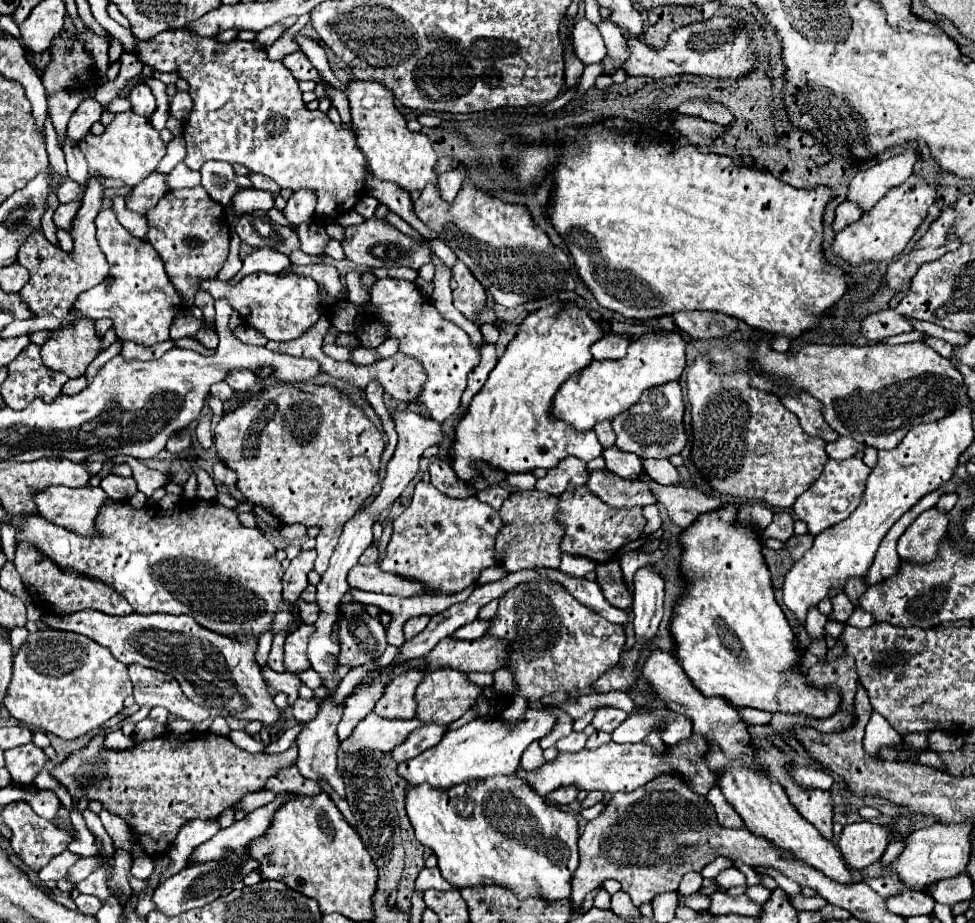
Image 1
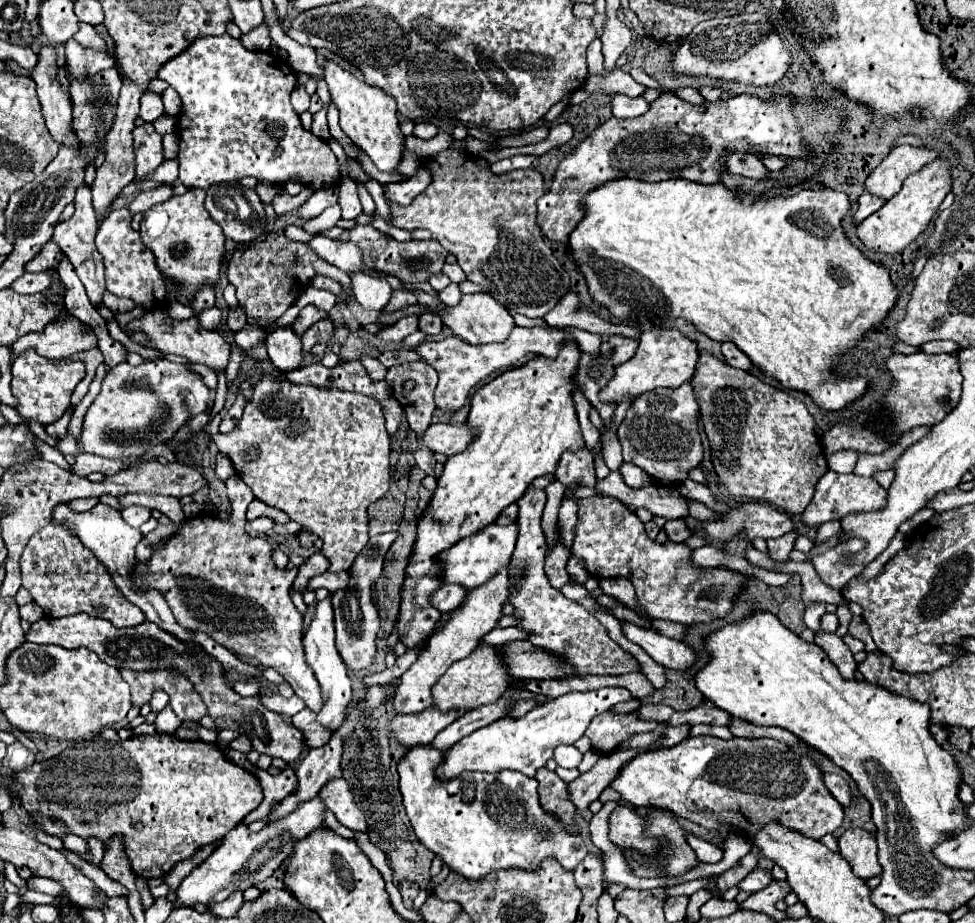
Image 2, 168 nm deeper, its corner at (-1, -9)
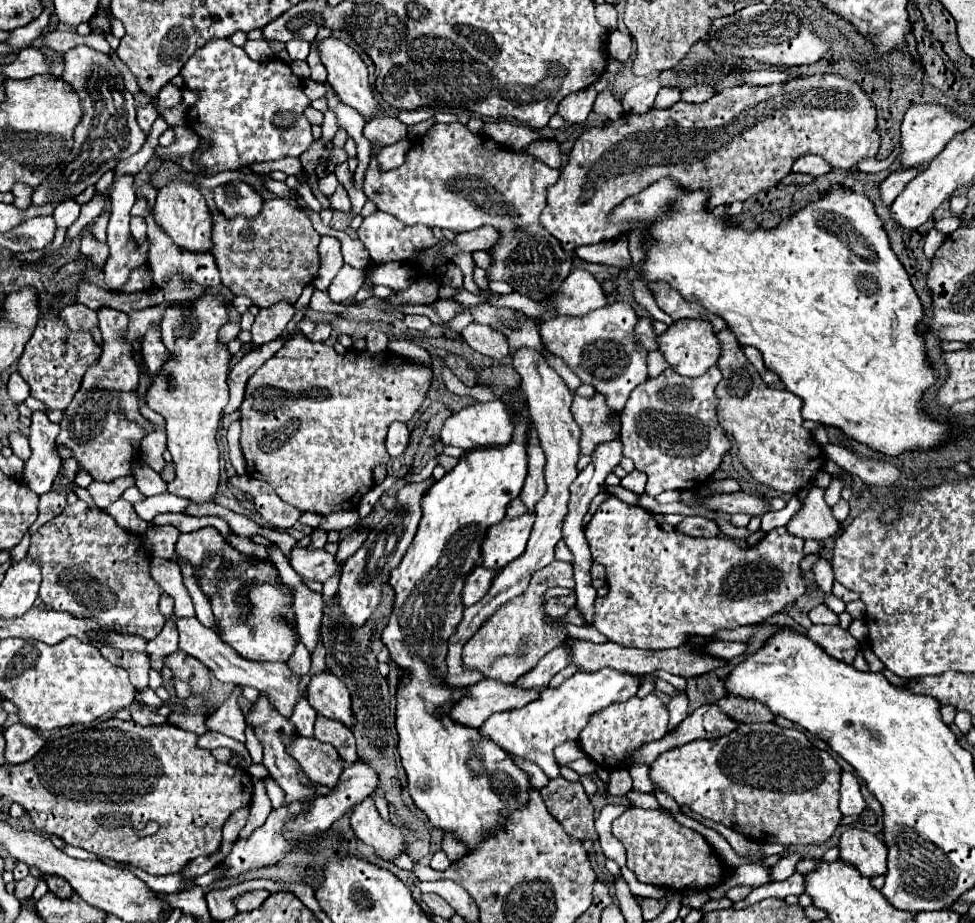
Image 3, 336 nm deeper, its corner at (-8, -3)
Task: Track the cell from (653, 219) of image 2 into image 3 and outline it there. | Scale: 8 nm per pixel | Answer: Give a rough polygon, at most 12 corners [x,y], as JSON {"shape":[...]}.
{"shape":[[663,178],[643,272],[763,354],[803,420],[953,440],[925,316],[867,196],[775,230]]}

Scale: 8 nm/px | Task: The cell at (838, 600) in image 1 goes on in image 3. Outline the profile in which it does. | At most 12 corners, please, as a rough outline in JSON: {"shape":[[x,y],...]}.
{"shape":[[825,604],[813,608],[807,616],[813,624],[837,624],[837,614]]}

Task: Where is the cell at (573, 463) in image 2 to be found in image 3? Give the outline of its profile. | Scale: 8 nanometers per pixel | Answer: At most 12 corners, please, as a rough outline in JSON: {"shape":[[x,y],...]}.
{"shape":[[603,394],[575,396],[581,452],[617,438],[617,416]]}

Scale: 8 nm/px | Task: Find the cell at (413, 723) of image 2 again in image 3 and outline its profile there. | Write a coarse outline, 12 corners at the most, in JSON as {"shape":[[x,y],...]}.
{"shape":[[481,680],[451,710],[479,728],[491,714],[539,698],[537,688]]}

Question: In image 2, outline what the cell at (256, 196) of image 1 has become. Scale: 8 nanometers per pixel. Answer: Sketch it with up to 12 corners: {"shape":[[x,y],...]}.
{"shape":[[304,188],[298,196],[276,194],[272,208],[278,216],[292,210],[314,190]]}

